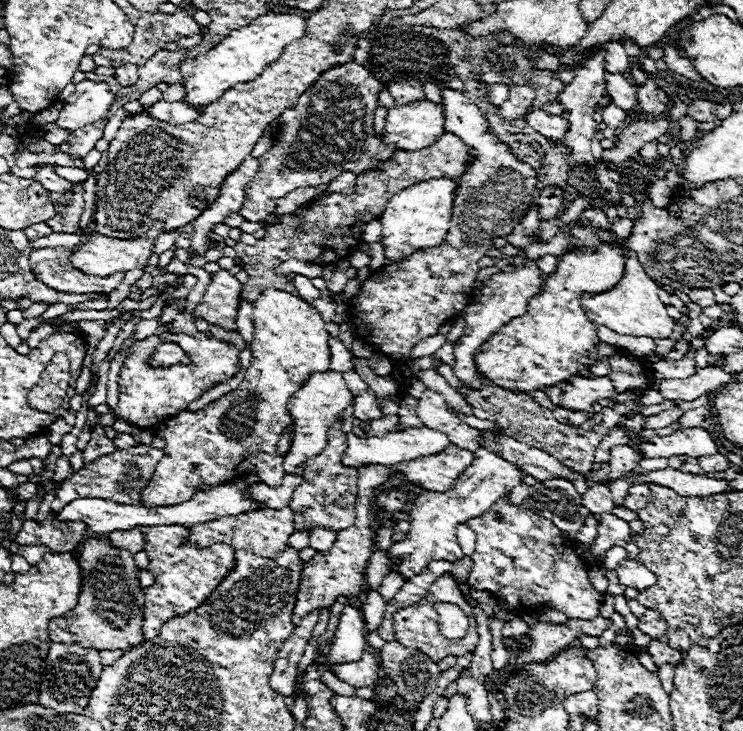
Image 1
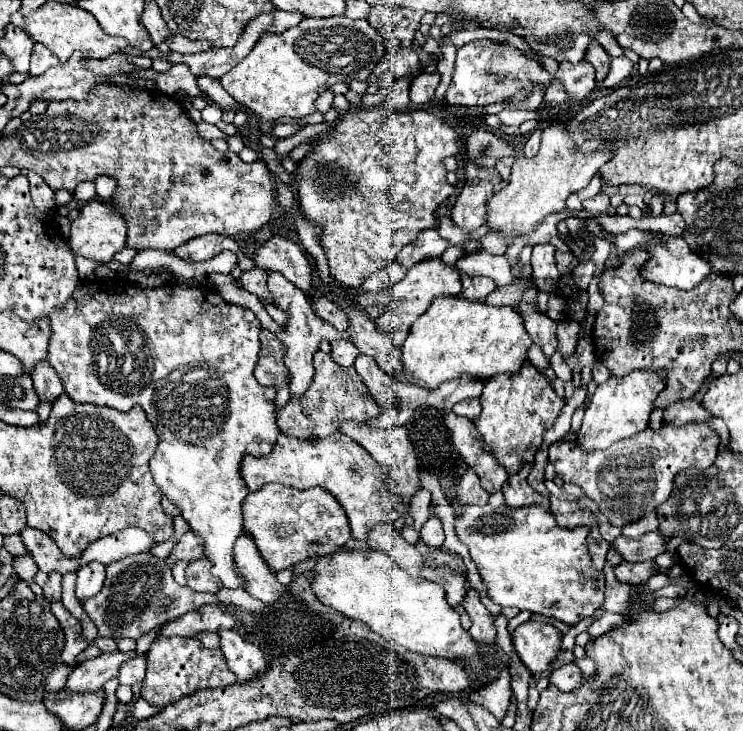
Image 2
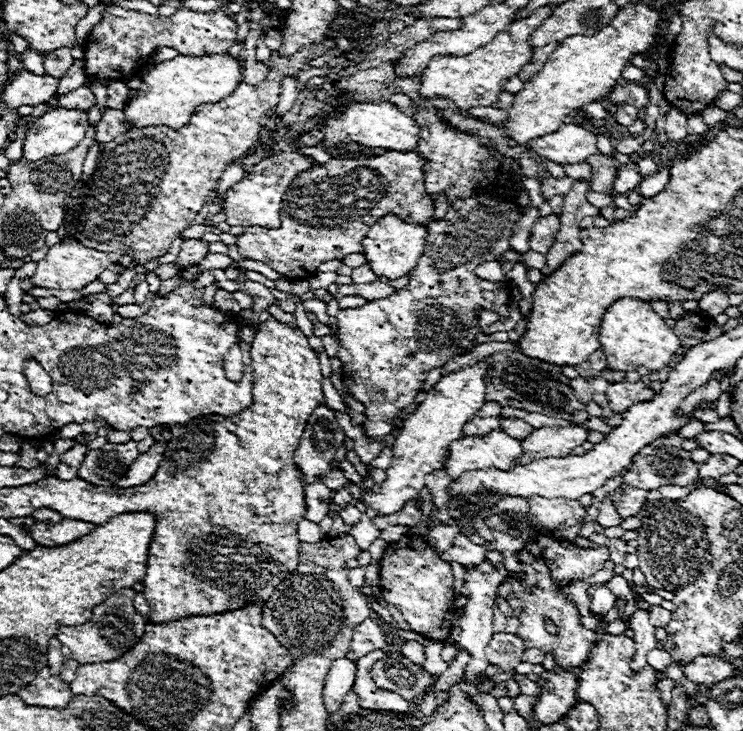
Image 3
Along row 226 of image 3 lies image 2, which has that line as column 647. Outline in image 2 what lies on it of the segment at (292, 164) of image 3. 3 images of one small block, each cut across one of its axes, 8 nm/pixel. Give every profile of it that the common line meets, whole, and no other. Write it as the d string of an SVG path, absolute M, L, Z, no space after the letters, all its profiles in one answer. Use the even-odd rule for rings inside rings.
M668 238L666 244L646 244L652 258L642 268L642 274L654 282L692 290L698 282L712 276L712 266L700 254L688 248L684 238Z

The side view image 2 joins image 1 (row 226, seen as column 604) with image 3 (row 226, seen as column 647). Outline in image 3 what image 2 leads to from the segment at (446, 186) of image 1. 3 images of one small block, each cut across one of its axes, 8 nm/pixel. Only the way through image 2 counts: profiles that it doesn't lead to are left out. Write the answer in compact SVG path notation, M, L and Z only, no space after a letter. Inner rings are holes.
M386 214L386 216L382 216L382 220L378 220L374 226L370 226L366 238L362 240L364 256L378 276L386 276L390 280L402 278L418 264L418 260L426 248L426 236L428 236L428 226L416 224L416 222L408 224L394 214Z

